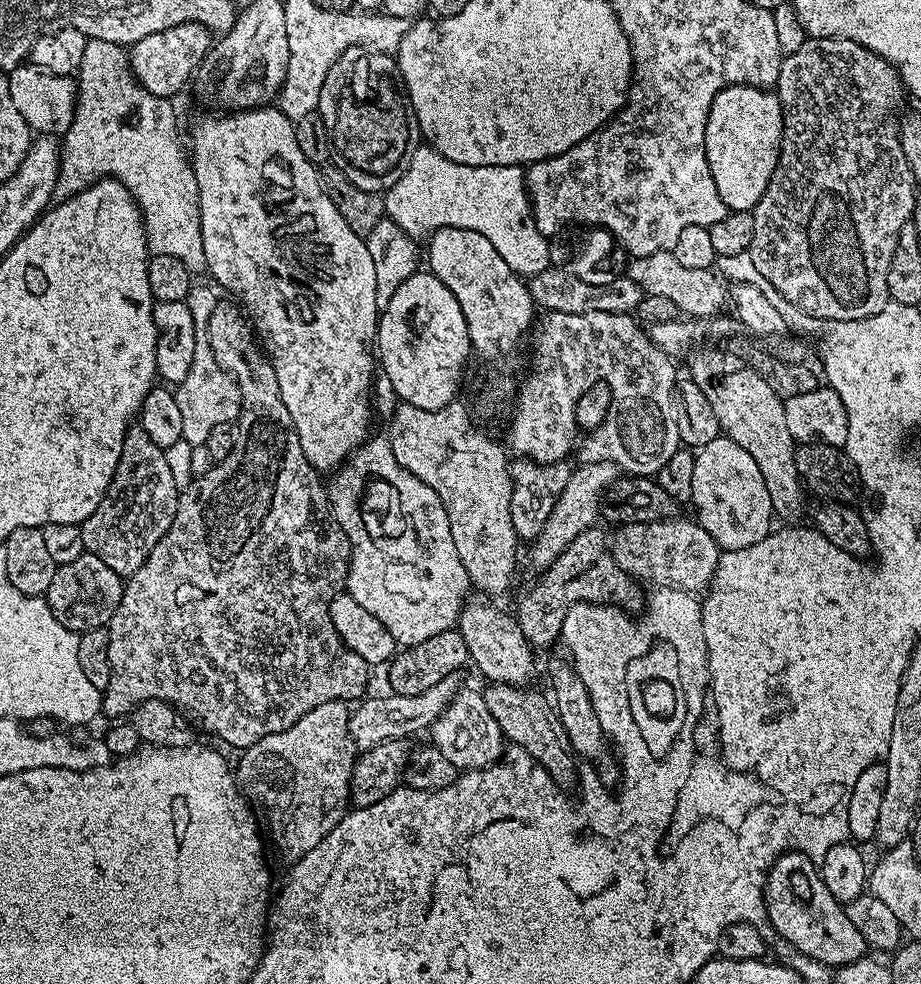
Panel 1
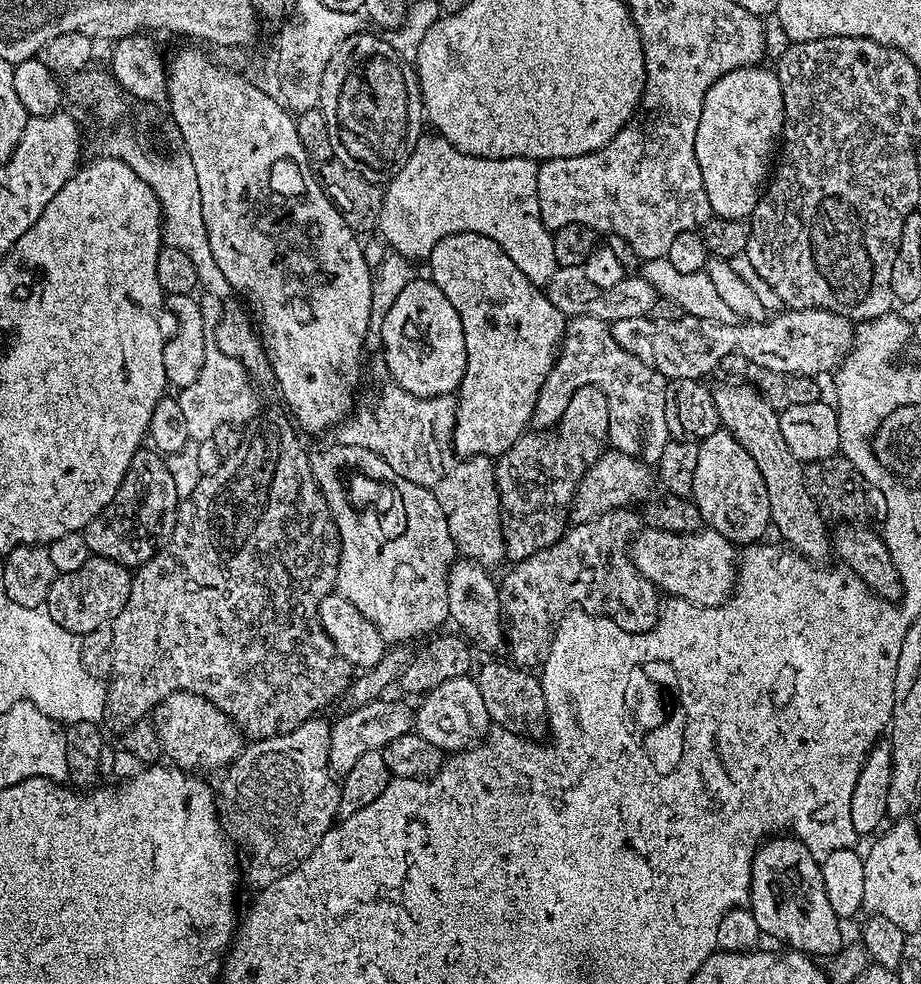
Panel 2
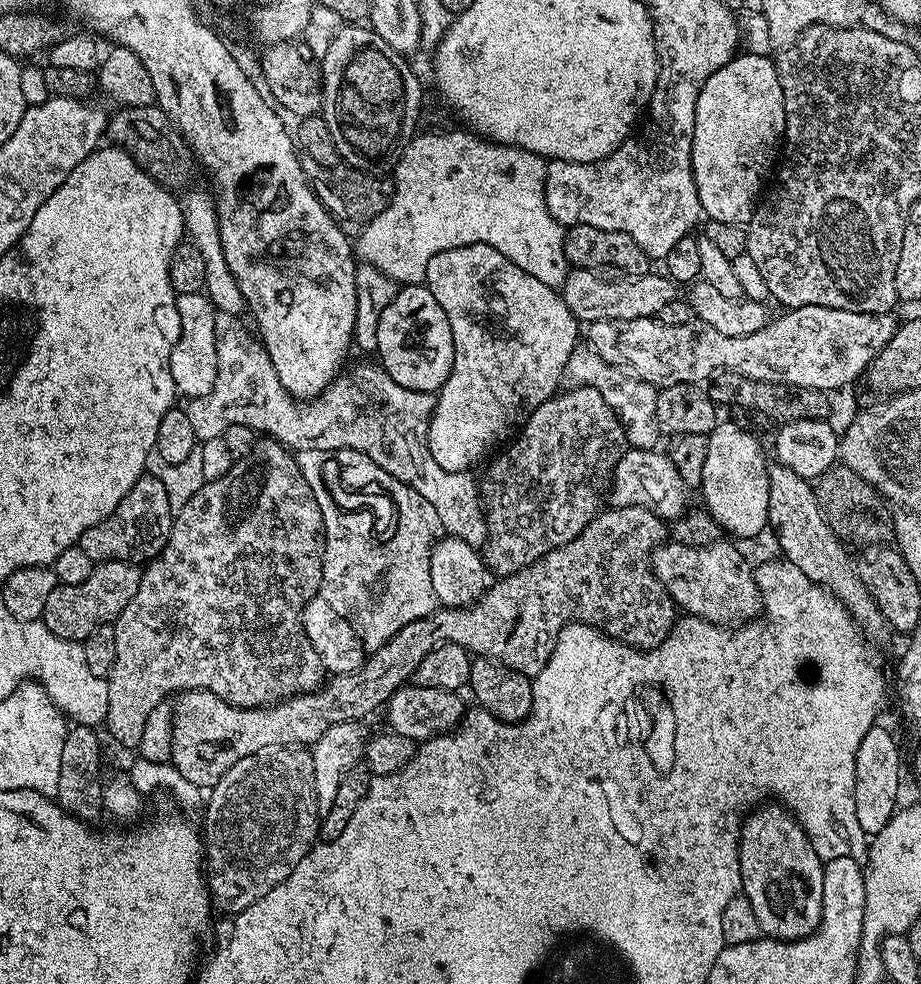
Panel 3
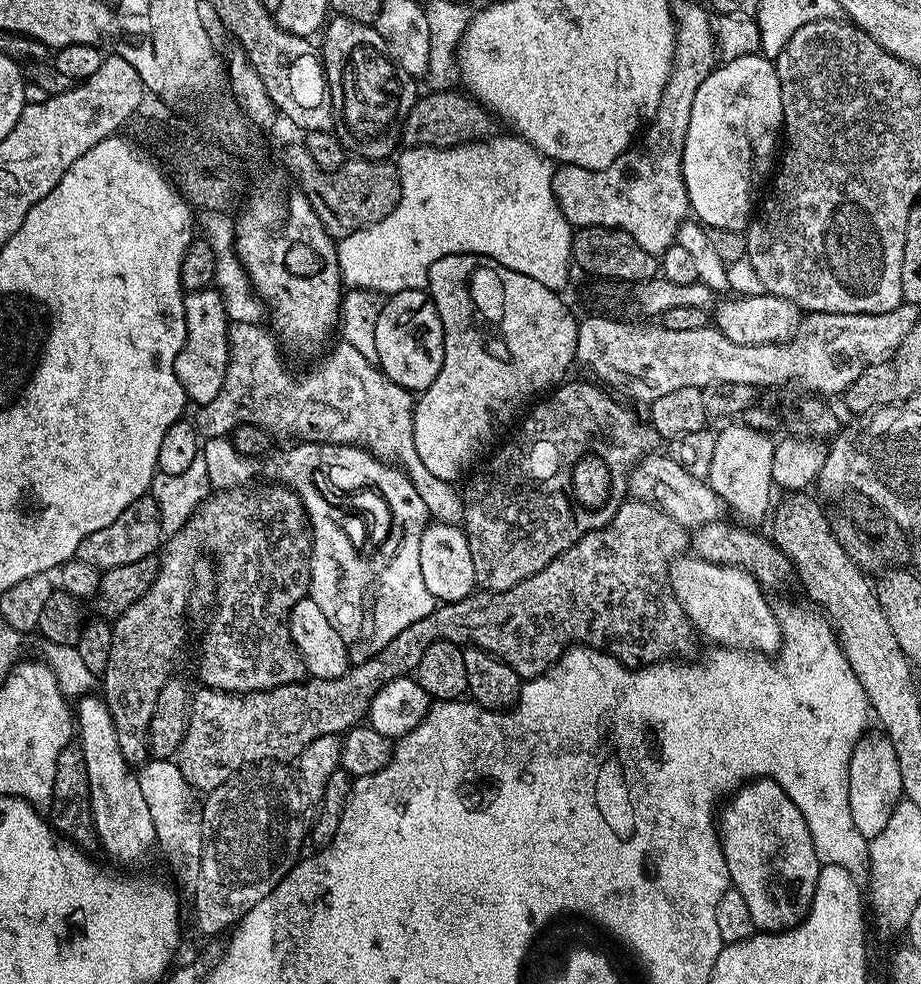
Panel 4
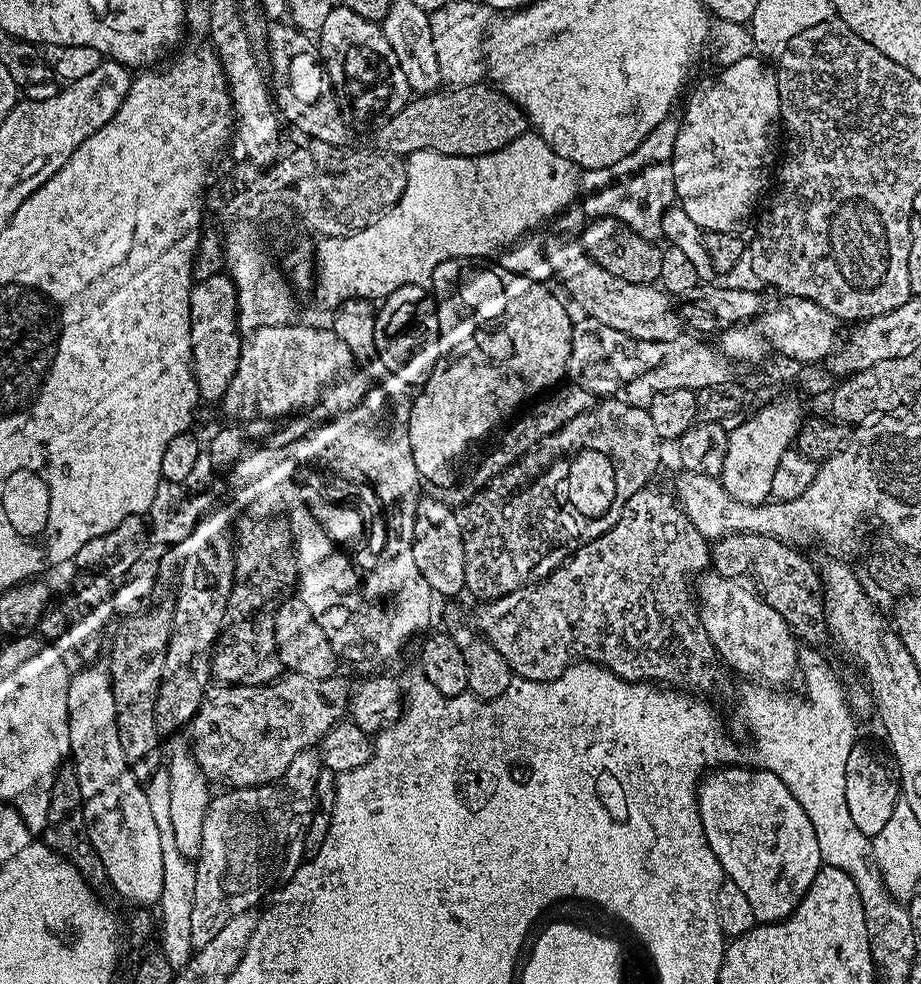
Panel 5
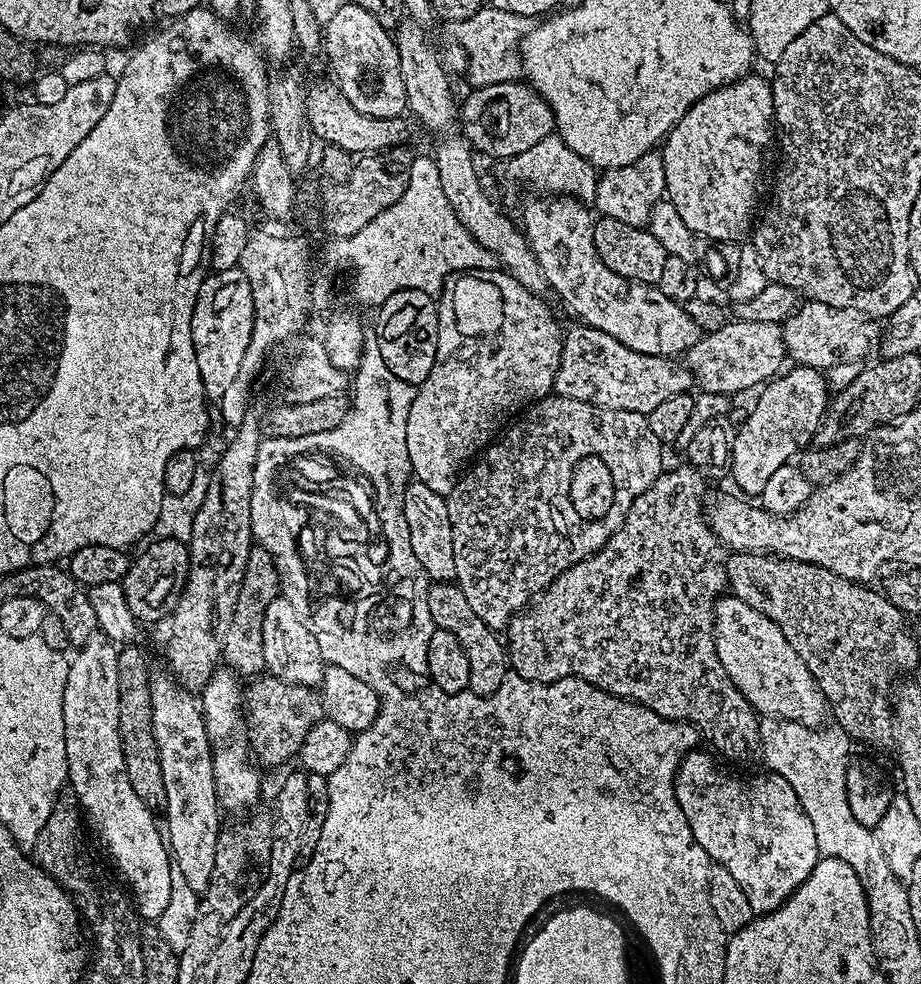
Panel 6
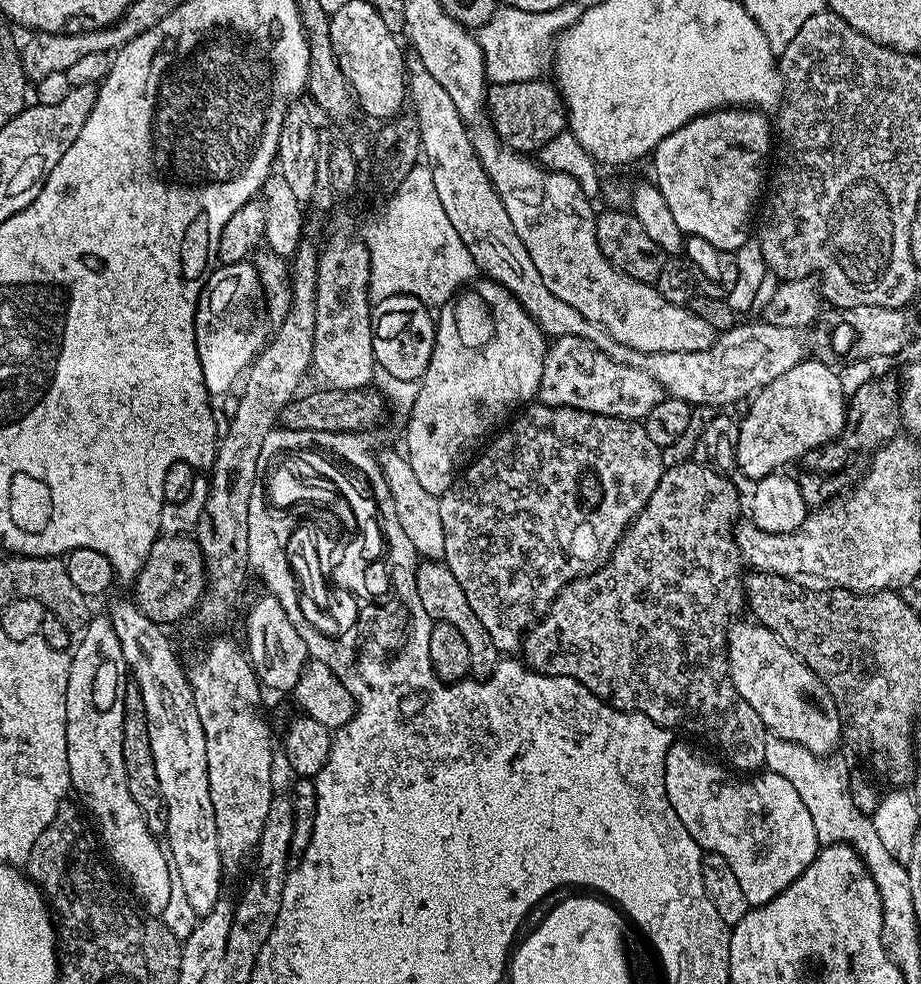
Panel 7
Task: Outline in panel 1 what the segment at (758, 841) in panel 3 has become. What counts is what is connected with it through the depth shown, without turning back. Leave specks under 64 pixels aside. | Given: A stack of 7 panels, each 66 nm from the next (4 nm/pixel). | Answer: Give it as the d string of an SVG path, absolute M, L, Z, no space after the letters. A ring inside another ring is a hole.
M792 850L780 853L766 873L764 902L768 909L768 922L777 936L786 938L786 942L820 964L843 966L865 959L864 938L854 922L850 922L845 905L839 900L796 900L796 876L792 876L792 880L784 876L784 884L792 884L792 888L788 888L788 896L780 900L780 872L796 872Z

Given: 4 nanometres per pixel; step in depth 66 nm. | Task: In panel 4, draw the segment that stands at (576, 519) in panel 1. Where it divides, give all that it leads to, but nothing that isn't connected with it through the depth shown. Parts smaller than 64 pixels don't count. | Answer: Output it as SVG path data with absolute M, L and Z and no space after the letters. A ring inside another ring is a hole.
M645 455L629 475L628 491L631 499L655 504L666 514L670 514L674 522L689 530L712 524L715 520L721 519L726 512L724 504L718 498L718 494L714 494L707 480L699 480L694 478L694 474L682 470L680 463L671 455Z

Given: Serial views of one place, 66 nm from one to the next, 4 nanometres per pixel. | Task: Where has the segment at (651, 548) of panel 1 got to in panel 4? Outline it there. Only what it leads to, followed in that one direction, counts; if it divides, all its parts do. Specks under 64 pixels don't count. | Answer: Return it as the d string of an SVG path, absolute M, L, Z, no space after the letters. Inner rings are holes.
M685 554L676 557L668 566L668 581L670 582L686 618L697 633L712 640L713 645L722 648L739 648L753 654L779 653L782 637L780 634L780 620L776 616L776 608L768 605L765 589L744 568L735 568L729 564L715 564L706 562L701 556Z

